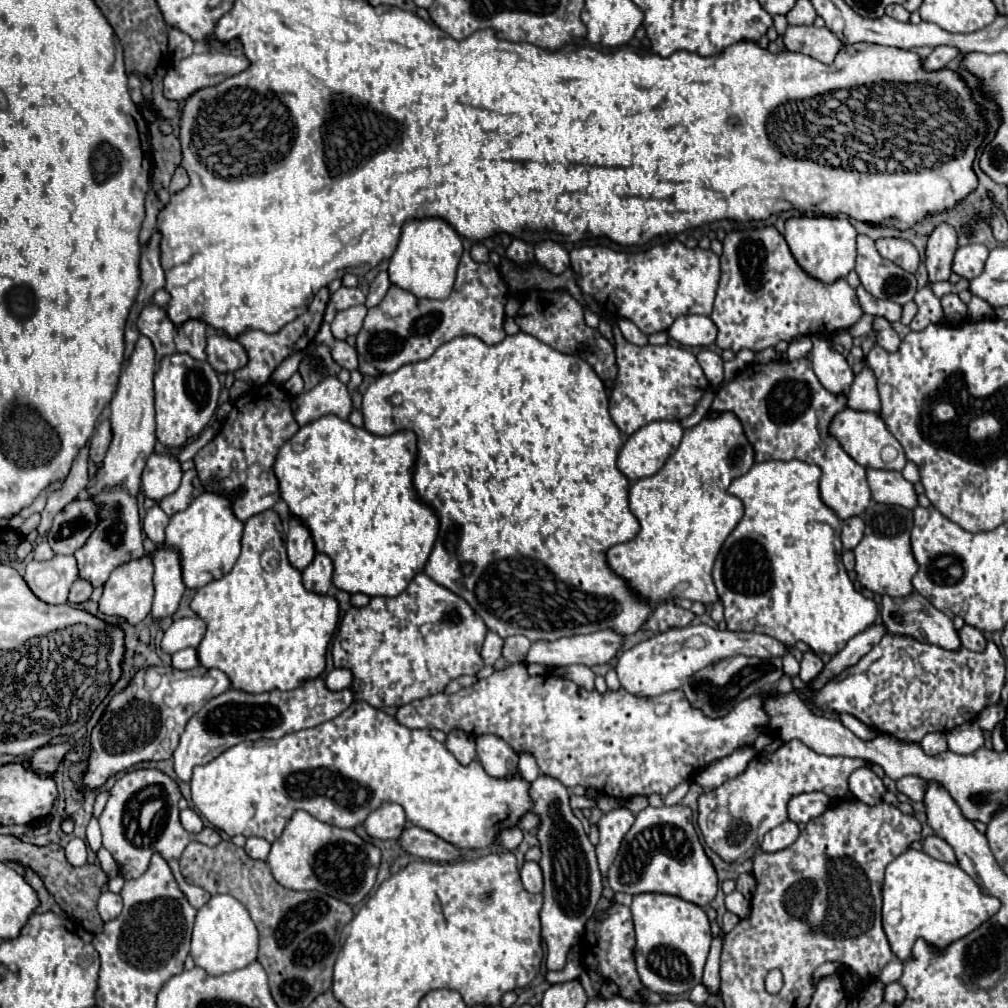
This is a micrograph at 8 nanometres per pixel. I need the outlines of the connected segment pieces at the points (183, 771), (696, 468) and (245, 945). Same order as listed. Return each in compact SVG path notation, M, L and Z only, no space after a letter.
M321 676L313 680L305 680L299 688L289 692L271 690L263 694L249 694L237 688L229 688L223 694L211 698L187 722L179 746L173 752L175 772L181 780L189 782L195 766L215 760L221 752L225 752L227 748L239 742L259 740L259 738L281 738L297 730L319 726L341 714L351 702L353 702L353 692L349 688L333 692L325 686L325 680Z
M709 412L697 426L685 430L679 448L669 456L657 474L633 482L629 490L629 508L639 520L641 532L633 540L617 544L607 552L609 566L651 604L659 604L669 598L687 598L693 602L699 600L703 604L713 604L719 598L711 578L715 556L719 554L725 538L743 518L743 502L731 496L727 488L731 480L747 474L753 462L755 452L745 436L741 420L733 412L719 412L717 416Z
M215 894L207 904L203 904L203 908L197 910L191 938L191 956L195 964L205 968L209 974L219 976L251 964L257 960L257 942L257 928L247 908L237 898L229 894Z

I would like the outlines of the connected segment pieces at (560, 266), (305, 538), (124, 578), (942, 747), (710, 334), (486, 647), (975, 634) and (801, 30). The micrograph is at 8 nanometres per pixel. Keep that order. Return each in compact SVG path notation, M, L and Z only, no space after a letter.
M543 240L535 244L535 258L541 266L545 266L553 274L561 274L569 268L569 254L567 250L553 242L553 240Z
M291 516L289 518L289 532L287 532L287 556L289 562L297 568L303 570L307 564L311 564L315 556L315 546L311 540L311 534L303 520Z
M149 554L141 556L139 560L131 560L127 564L121 564L119 568L115 568L109 576L109 580L105 582L105 590L103 596L99 600L99 610L107 616L117 614L119 618L125 618L129 624L139 624L153 606L153 560Z
M931 732L921 740L921 748L923 752L927 752L929 756L937 756L941 752L947 750L947 740L943 732Z
M679 316L667 332L683 346L711 346L717 338L717 328L709 316Z
M489 632L483 642L483 648L481 648L481 656L483 656L485 664L495 666L501 658L501 650L503 650L503 638L497 636L495 632Z
M965 624L961 630L957 630L957 634L959 634L959 640L965 648L969 648L973 652L981 652L985 648L985 636L977 628Z
M789 26L783 42L791 52L803 52L823 64L831 64L843 48L843 42L831 30L815 26Z

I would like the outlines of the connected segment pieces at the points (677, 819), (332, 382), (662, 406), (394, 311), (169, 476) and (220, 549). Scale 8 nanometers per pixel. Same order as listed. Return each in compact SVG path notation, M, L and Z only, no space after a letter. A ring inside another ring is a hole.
M647 806L635 814L635 822L621 842L621 850L609 870L609 886L615 892L643 894L661 892L675 894L687 902L705 906L719 888L715 868L703 852L703 846L691 824L691 810L687 806Z
M335 376L323 378L313 390L301 392L293 398L293 416L299 426L305 426L327 414L335 414L343 420L347 420L351 414L351 396L347 386Z
M609 318L615 336L615 352L619 376L609 400L609 412L617 428L625 434L637 432L641 426L653 420L683 420L691 416L697 400L707 392L709 380L703 374L693 352L679 346L635 346L629 344L615 318ZM699 386L699 390L695 388Z
M463 252L461 260L459 260L453 292L445 300L429 300L429 298L417 300L411 292L391 284L391 288L387 290L381 304L377 304L375 308L369 308L365 324L363 324L361 332L357 334L355 348L357 348L357 356L359 356L359 372L363 376L381 376L381 374L395 372L405 364L429 358L441 344L445 344L457 336L465 336L465 334L473 334L473 336L481 338L485 344L497 344L505 338L505 330L503 330L505 302L507 302L507 286L503 284L497 266L491 262L479 264L469 256L469 252Z
M153 452L143 470L143 494L161 500L167 494L173 494L179 488L183 470L175 454L157 454Z
M215 492L199 494L187 510L171 516L167 526L167 546L175 546L181 554L183 566L183 582L187 588L201 588L211 580L225 576L241 552L241 536L243 522L233 514L231 498L225 498Z

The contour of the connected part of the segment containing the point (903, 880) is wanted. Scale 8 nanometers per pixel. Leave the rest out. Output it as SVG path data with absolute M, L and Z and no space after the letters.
M921 850L903 852L885 870L883 930L899 960L909 958L917 938L925 938L929 944L943 948L979 928L999 908L999 900L983 894L973 878L959 866L939 862Z

